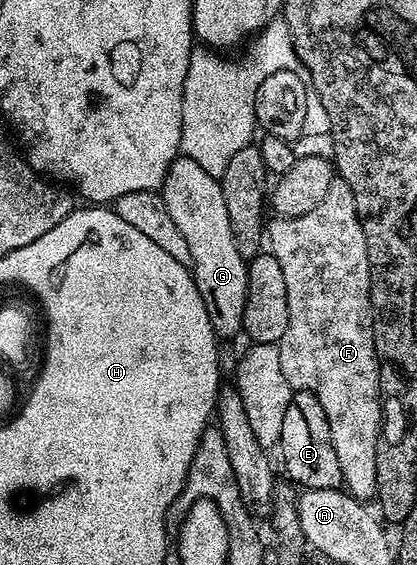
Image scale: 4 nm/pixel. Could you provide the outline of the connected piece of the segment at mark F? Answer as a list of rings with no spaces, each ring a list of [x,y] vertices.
[[[336,177],[329,193],[325,193],[325,201],[321,201],[317,209],[309,209],[309,213],[301,213],[301,217],[292,219],[275,217],[272,220],[272,223],[270,220],[265,227],[265,243],[269,248],[269,254],[277,261],[277,265],[281,265],[281,273],[285,273],[285,293],[289,301],[289,325],[278,342],[281,370],[285,375],[285,381],[291,386],[292,392],[308,391],[313,393],[313,397],[317,397],[317,401],[321,401],[321,409],[325,409],[325,417],[329,421],[329,437],[333,437],[333,449],[337,452],[337,465],[341,465],[343,487],[347,494],[354,499],[374,500],[377,493],[377,441],[383,424],[383,401],[379,398],[379,362],[375,356],[371,324],[371,270],[367,238],[361,229],[357,205],[353,201],[353,189],[349,189],[349,185],[345,185],[343,179]]]

